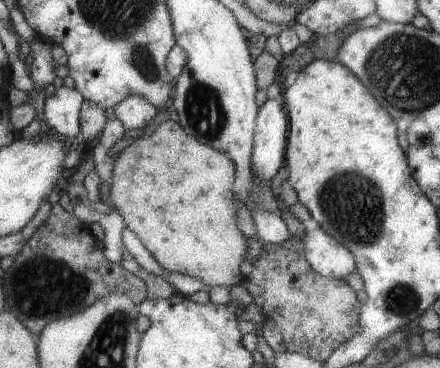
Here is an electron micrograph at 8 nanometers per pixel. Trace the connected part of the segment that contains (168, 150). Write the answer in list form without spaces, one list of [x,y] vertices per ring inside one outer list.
[[[162,122],[155,134],[136,138],[119,153],[109,184],[111,208],[119,211],[126,226],[135,232],[166,271],[201,278],[212,287],[233,286],[243,278],[239,266],[247,252],[247,240],[235,222],[234,192],[231,192],[233,180],[236,180],[236,166],[227,153],[213,150],[195,137],[189,138],[181,128],[179,122]]]

